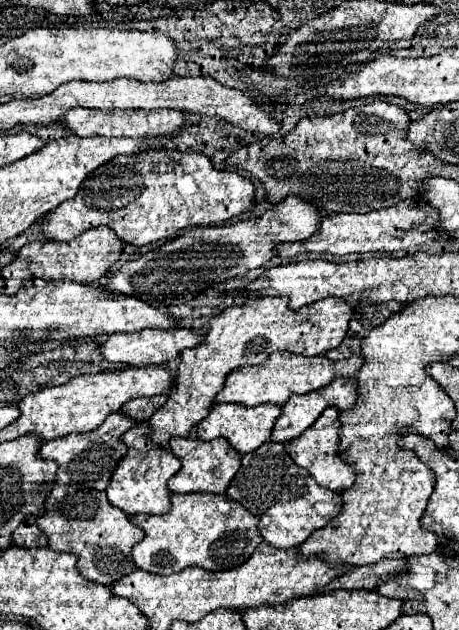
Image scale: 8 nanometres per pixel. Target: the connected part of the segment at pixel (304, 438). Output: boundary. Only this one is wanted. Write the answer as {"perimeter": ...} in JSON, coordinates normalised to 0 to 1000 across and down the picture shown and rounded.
{"perimeter":[[[717,646],[669,681],[669,687],[651,690],[651,697],[643,697],[638,703],[630,700],[630,706],[625,706],[634,729],[647,738],[664,741],[699,773],[721,776],[721,779],[752,779],[752,776],[760,776],[773,767],[773,748],[769,748],[769,741],[760,735],[752,735],[747,725],[743,725],[743,719],[739,719],[739,684],[743,684],[739,652],[730,646]]]}

